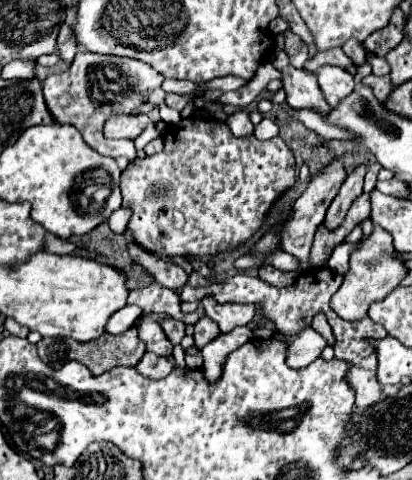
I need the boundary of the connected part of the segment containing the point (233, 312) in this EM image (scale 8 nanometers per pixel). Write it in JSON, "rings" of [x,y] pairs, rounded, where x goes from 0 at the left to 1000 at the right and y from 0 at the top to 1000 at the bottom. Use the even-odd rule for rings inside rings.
{"rings":[[[495,621],[490,629],[500,658],[515,663],[539,692],[563,692],[578,679],[597,679],[612,671],[617,654],[621,654],[621,638],[602,633],[602,638],[573,638],[573,633],[553,633],[553,638],[534,638],[529,629],[515,629],[515,621]]]}

